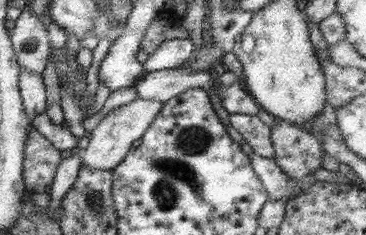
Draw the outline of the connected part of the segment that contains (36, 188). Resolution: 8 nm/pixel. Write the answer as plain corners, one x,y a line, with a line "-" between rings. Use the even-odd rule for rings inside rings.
36,129
28,132
26,157
23,164
23,178
26,179
26,189
30,193
46,192
46,187
52,185
56,170
62,163
61,151
38,133

